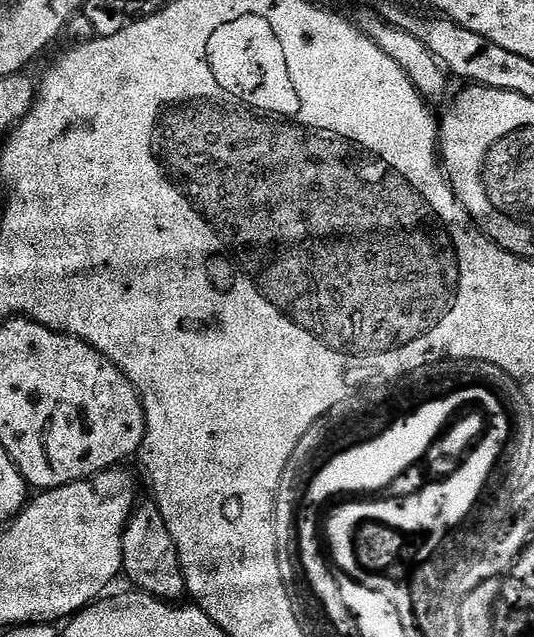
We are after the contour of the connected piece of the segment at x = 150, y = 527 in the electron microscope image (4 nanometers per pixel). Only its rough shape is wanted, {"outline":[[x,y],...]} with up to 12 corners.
{"outline":[[137,503],[122,538],[125,577],[180,602],[182,562],[155,503]]}

